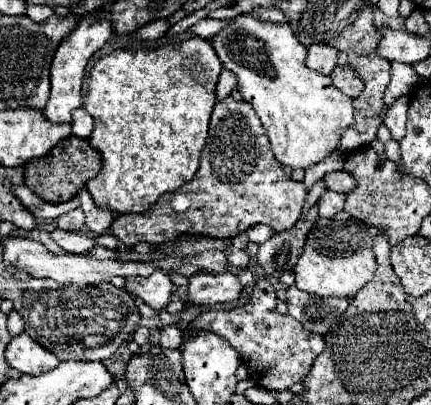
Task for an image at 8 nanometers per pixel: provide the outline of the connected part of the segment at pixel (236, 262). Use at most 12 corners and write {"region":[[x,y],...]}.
{"region":[[227,247],[223,253],[233,267],[247,267],[249,257],[243,251]]}

